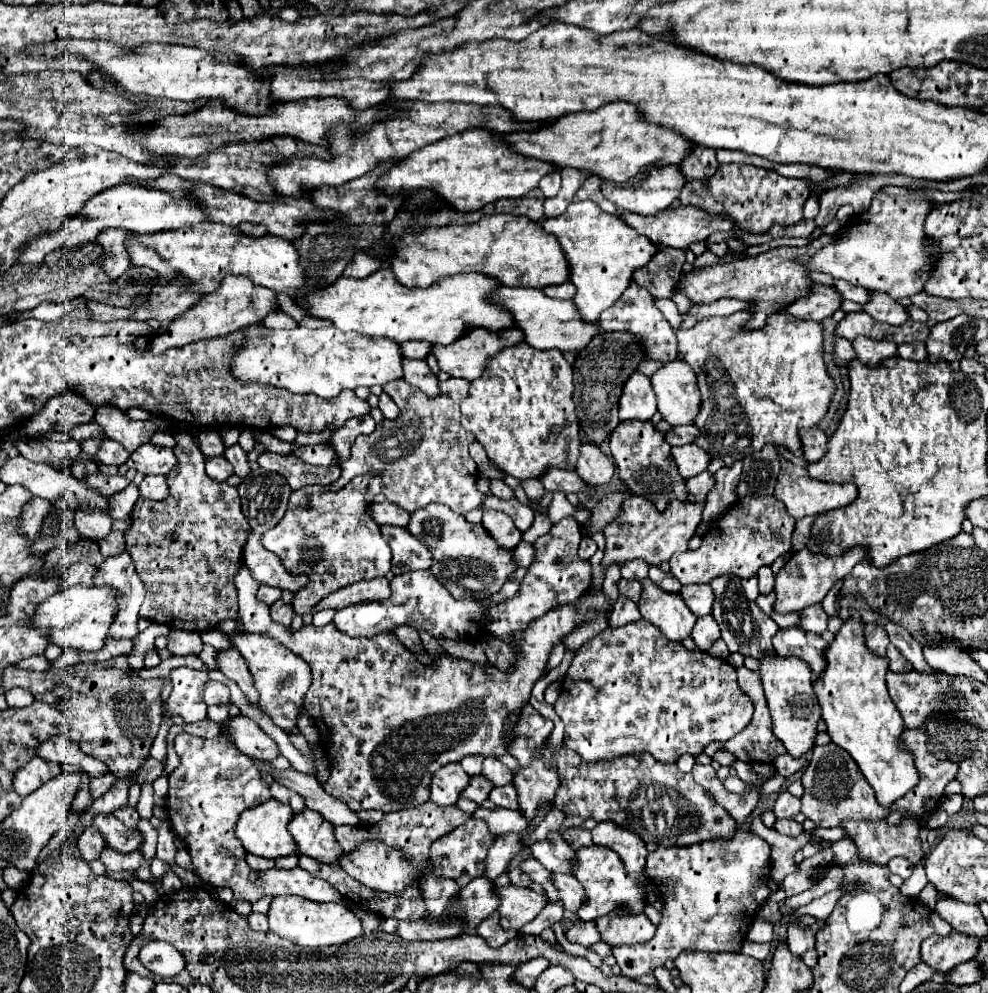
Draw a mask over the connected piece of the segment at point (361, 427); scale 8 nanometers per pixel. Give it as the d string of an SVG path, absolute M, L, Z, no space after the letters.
M370 414L362 416L362 418L352 418L350 422L346 422L346 426L334 430L334 434L330 436L328 444L334 448L338 464L350 458L350 448L354 444L354 440L360 434L372 434L376 430L376 422L372 420Z

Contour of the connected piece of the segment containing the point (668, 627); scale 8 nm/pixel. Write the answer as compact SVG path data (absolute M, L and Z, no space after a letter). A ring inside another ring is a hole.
M650 578L642 580L642 598L638 600L638 610L644 620L654 624L668 640L674 642L688 638L696 622L680 594L660 590L654 582L650 582Z

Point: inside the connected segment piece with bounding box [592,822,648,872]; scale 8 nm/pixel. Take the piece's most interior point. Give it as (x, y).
(632, 850)

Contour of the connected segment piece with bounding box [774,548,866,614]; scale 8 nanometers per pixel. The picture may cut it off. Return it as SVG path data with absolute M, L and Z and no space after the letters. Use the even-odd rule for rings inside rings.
M806 548L794 552L792 558L776 574L774 610L778 614L790 614L794 610L802 610L802 606L822 602L828 590L862 560L866 560L866 550L848 550L844 556L812 556Z

